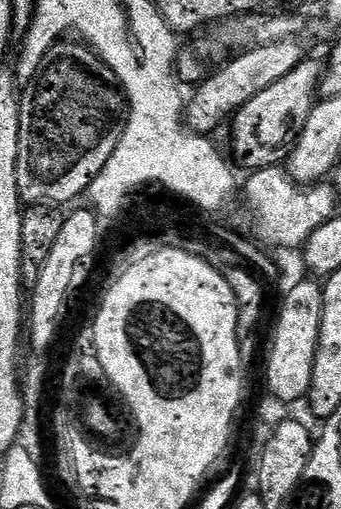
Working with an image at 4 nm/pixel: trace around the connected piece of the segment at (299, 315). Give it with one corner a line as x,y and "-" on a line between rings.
312,281
296,286
292,293
281,296
282,308
270,335
270,352
266,355
266,388
271,395
280,397
287,405
297,399
305,400
312,385
312,365
316,357
316,345
320,335
322,316
322,287

